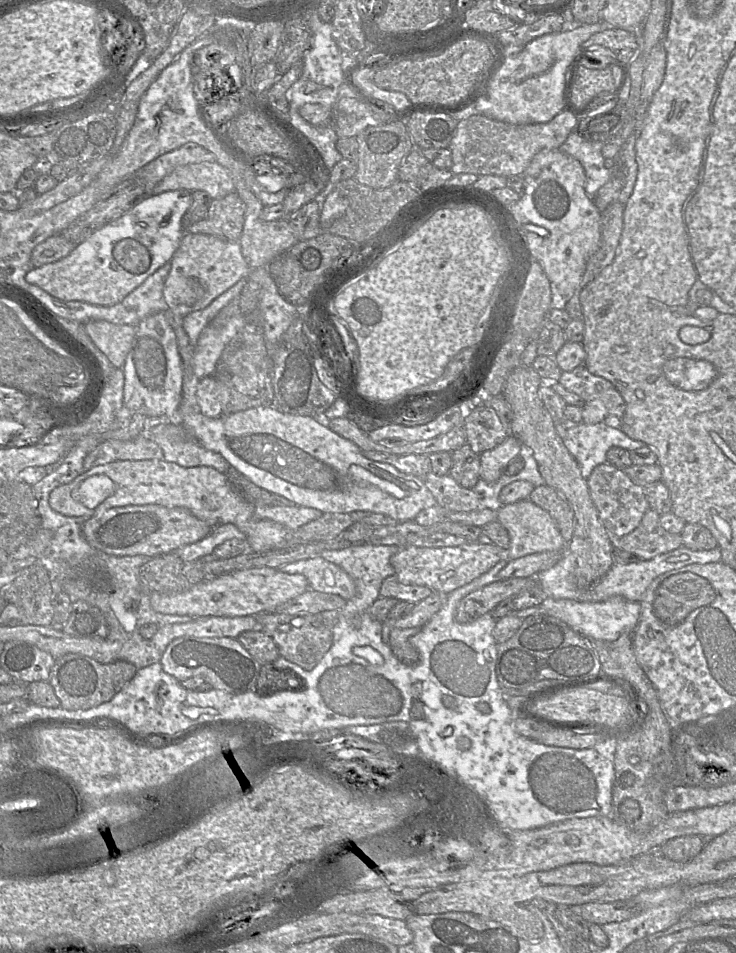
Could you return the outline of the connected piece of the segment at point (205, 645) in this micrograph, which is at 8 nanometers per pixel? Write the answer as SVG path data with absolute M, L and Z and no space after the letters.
M191 636L173 640L163 652L160 664L165 673L180 682L191 677L201 677L214 689L230 694L256 691L256 682L262 666L235 638Z

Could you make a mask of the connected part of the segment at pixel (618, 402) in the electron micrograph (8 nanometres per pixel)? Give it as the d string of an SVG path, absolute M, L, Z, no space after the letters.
M584 366L571 371L562 371L558 382L568 391L578 395L585 403L600 400L607 411L608 420L619 422L625 411L625 402L608 380L593 375Z

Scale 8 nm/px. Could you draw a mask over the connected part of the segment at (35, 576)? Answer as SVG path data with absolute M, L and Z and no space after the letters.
M42 562L23 569L2 590L5 603L15 605L21 612L21 624L49 626L53 620L50 573Z

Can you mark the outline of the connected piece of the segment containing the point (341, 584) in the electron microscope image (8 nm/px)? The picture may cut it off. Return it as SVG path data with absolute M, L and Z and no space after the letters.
M321 556L284 564L278 569L287 574L302 574L307 578L310 589L318 592L339 595L345 600L351 599L356 592L355 583L347 572L339 566L325 560Z

